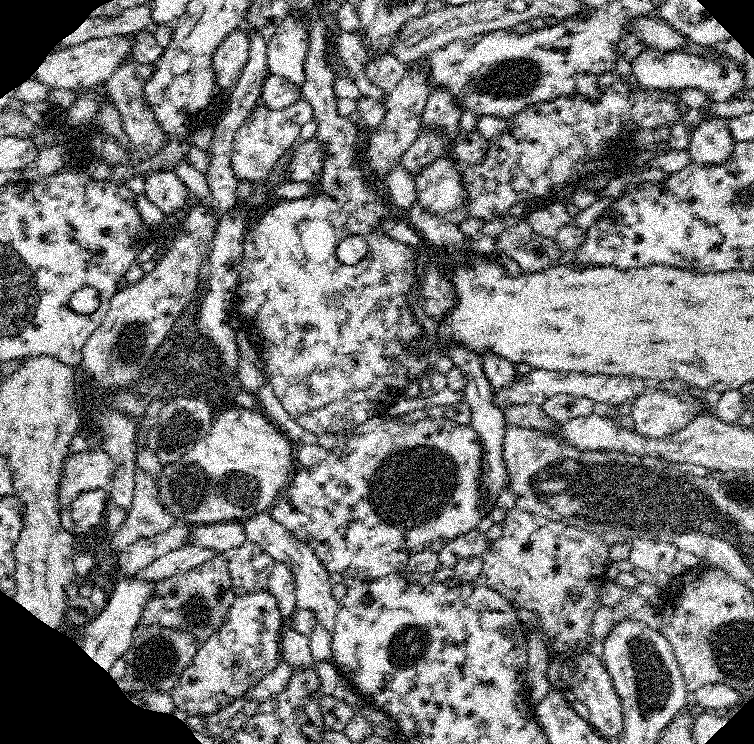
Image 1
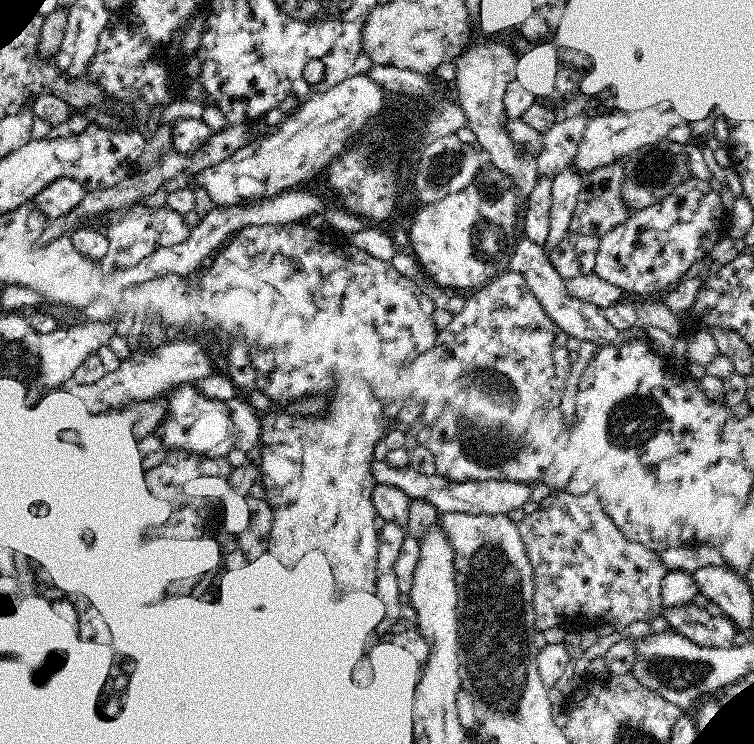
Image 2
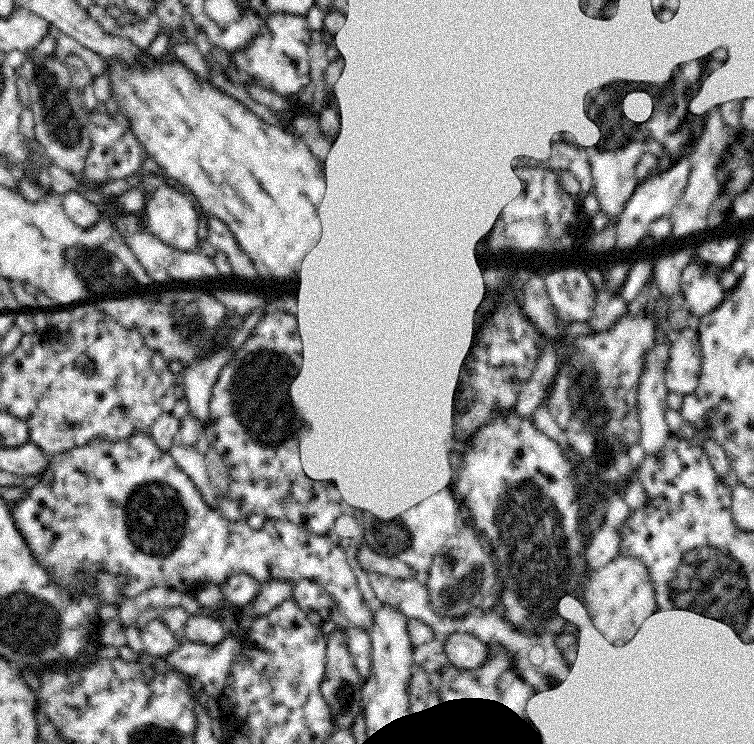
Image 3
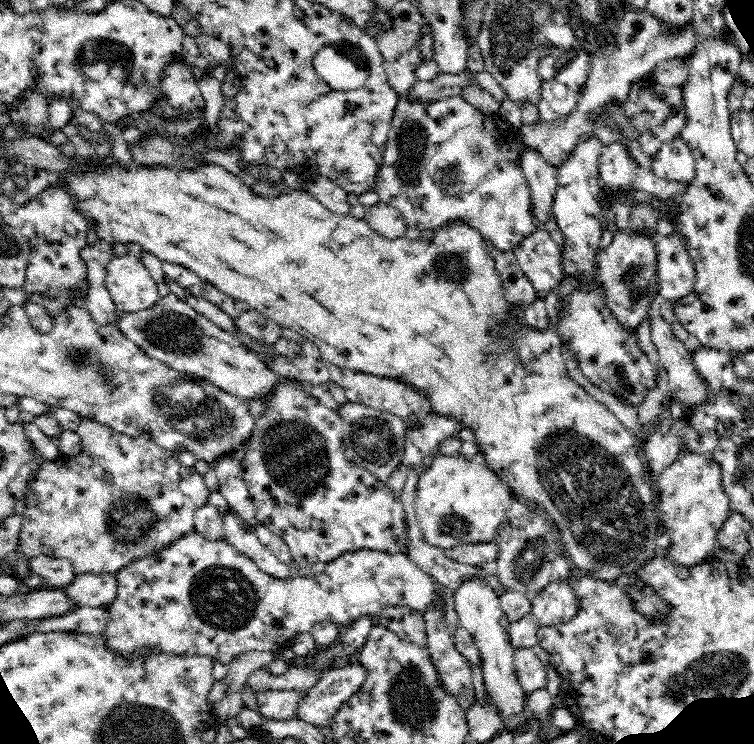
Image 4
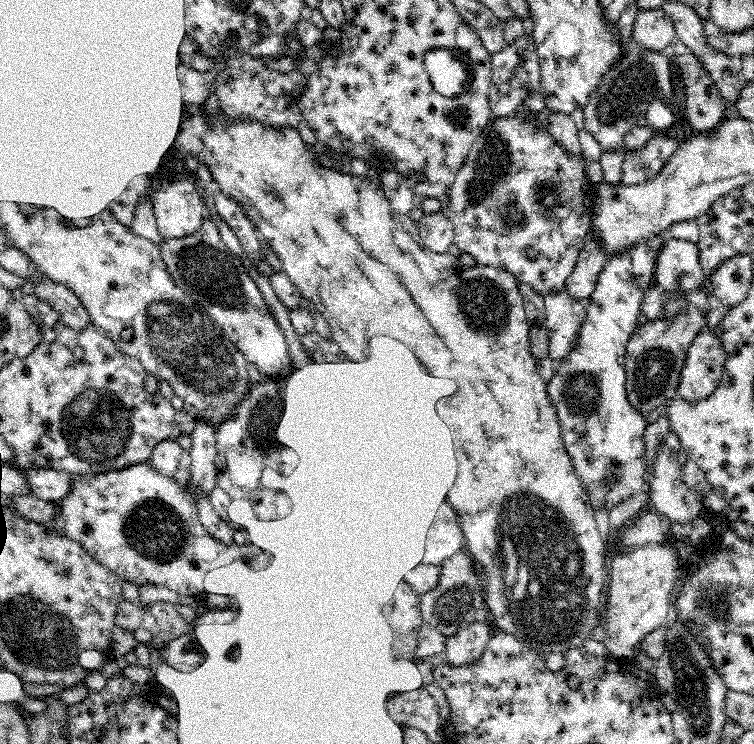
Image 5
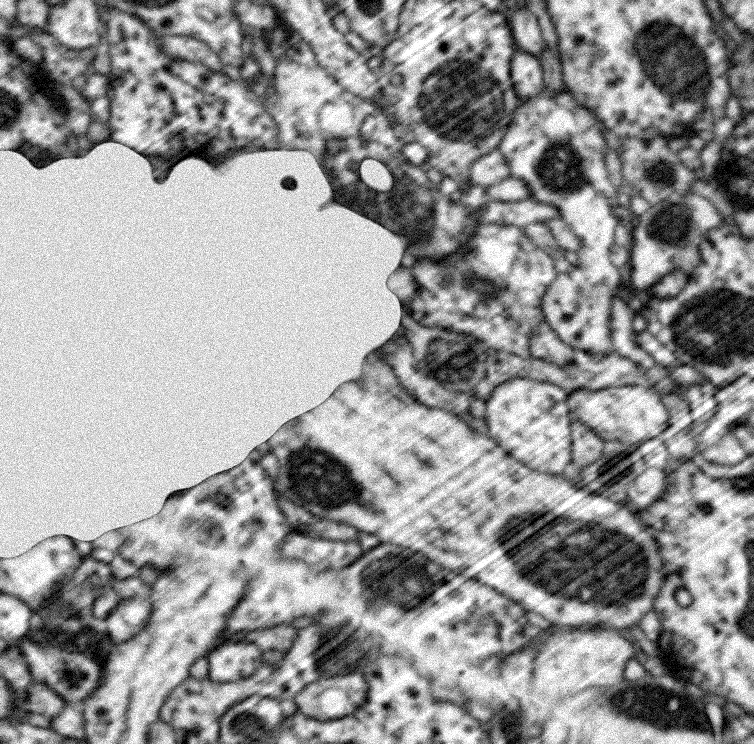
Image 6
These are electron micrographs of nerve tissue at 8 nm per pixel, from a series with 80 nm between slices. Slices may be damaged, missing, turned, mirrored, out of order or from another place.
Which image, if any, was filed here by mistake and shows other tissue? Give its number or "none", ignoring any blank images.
none

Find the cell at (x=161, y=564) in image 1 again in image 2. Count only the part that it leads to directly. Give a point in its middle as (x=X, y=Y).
(x=565, y=187)

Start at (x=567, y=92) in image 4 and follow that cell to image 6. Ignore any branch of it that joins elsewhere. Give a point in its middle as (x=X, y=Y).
(x=130, y=615)

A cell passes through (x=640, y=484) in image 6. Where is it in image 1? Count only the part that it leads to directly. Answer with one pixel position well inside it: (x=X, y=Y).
(x=86, y=510)

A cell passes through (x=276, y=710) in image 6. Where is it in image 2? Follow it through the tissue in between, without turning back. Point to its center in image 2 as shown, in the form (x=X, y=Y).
(x=60, y=195)

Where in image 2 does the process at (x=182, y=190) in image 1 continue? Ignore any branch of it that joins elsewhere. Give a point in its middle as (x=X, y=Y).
(x=186, y=134)

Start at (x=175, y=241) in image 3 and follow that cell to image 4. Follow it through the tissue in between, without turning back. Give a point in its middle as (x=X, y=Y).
(x=132, y=286)

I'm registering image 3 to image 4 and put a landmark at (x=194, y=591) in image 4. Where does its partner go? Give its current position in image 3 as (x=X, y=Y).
(x=128, y=500)

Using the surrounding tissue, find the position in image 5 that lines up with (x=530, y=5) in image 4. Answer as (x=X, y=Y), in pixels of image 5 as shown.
(x=646, y=79)

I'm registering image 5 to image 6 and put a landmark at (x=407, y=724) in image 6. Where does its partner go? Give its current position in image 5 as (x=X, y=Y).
(x=730, y=441)

